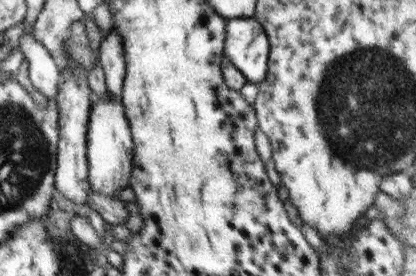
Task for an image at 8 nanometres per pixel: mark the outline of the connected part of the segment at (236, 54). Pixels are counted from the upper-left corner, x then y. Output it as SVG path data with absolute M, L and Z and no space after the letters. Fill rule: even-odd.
M255 17L228 20L223 53L249 82L258 85L267 77L270 43Z

